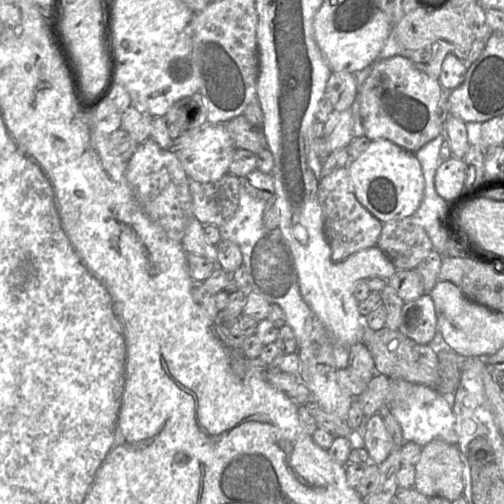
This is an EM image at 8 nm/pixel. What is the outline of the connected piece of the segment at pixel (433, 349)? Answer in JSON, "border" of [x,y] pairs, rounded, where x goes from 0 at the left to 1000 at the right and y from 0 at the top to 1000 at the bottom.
{"border":[[[726,649],[718,681],[736,700],[750,742],[760,742],[772,752],[798,752],[810,758],[845,764],[861,772],[867,772],[871,766],[867,687],[829,683],[796,659],[780,657],[770,649],[754,655],[740,655]]]}

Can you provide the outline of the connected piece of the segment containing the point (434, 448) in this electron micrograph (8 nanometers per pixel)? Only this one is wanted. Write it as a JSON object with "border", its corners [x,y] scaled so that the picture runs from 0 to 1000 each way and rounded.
{"border":[[[873,871],[837,887],[833,911],[823,923],[821,968],[847,986],[879,986],[893,994],[919,984],[919,915],[909,887]]]}

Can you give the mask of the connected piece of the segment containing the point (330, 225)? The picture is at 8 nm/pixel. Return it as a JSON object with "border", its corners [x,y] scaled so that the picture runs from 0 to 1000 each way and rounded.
{"border":[[[690,331],[665,337],[635,355],[631,397],[641,427],[641,460],[657,492],[661,520],[679,520],[694,506],[746,486],[760,442],[704,391]]]}

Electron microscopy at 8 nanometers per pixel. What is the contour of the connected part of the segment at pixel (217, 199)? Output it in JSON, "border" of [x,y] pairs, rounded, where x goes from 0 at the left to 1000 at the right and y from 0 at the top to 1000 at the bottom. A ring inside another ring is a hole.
{"border":[[[448,345],[429,361],[399,363],[377,355],[381,387],[381,431],[397,442],[437,450],[462,431],[474,407],[476,353]]]}

